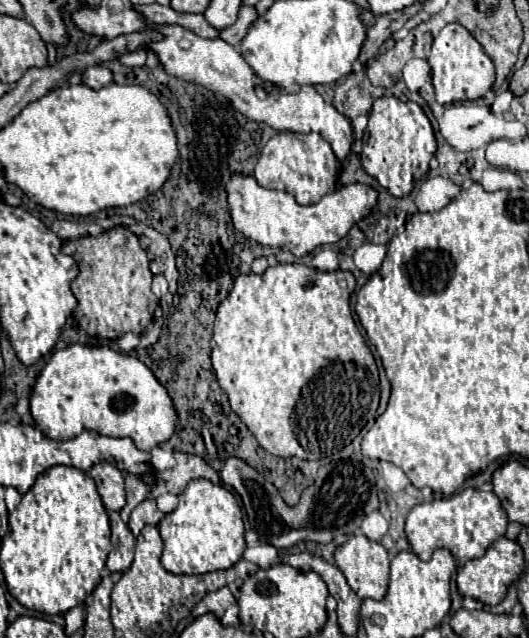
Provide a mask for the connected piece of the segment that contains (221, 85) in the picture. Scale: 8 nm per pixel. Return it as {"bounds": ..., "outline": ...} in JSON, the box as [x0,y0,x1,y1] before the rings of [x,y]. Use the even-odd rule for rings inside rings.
{"bounds":[149,26,353,162],"outline":[[[153,26],[153,28],[157,28],[163,34],[163,40],[149,44],[149,50],[153,50],[159,56],[159,62],[163,62],[169,74],[187,82],[203,84],[209,90],[227,96],[233,102],[233,106],[249,120],[265,122],[275,130],[289,130],[301,134],[305,134],[305,130],[311,130],[321,134],[321,138],[331,144],[339,162],[345,162],[347,156],[351,154],[351,142],[353,142],[351,122],[333,104],[325,104],[325,100],[313,86],[301,86],[299,92],[289,94],[279,92],[279,88],[271,88],[271,84],[267,84],[267,96],[259,100],[255,94],[255,88],[259,86],[259,76],[255,76],[255,72],[247,68],[247,62],[243,60],[243,56],[239,56],[239,52],[233,46],[229,46],[221,38],[215,40],[201,38],[191,30],[185,30],[183,26]]]}

